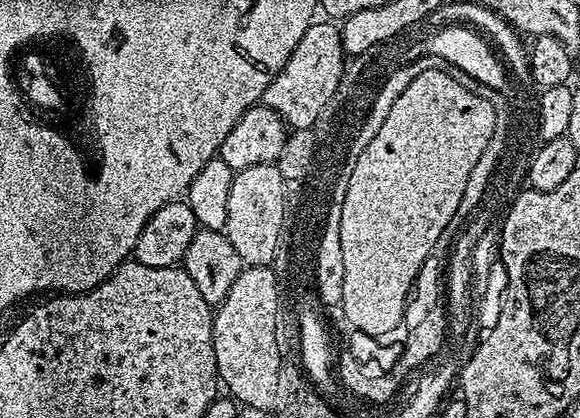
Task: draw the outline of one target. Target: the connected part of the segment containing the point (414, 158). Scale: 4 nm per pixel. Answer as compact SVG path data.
M426 70L426 74L418 74L418 78L414 78L414 82L410 82L410 86L402 90L402 94L398 94L398 102L394 102L390 114L386 114L386 122L382 122L378 134L370 138L370 144L362 150L362 154L359 154L342 202L340 237L342 238L342 267L346 271L342 273L340 305L344 308L344 316L353 329L357 328L368 336L384 336L387 332L392 332L395 328L399 329L403 325L404 308L408 304L416 276L420 274L420 268L430 257L437 239L442 238L442 230L446 230L450 218L454 218L454 210L458 210L458 202L462 202L462 193L466 190L466 178L470 178L470 170L474 170L474 162L482 158L482 150L486 150L493 134L494 106L490 106L490 102L486 102L485 98L480 98L470 93L465 87L458 86L458 83L454 82L449 75L439 73L438 70Z

